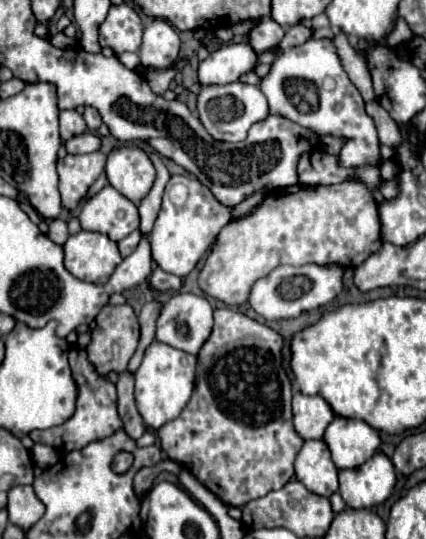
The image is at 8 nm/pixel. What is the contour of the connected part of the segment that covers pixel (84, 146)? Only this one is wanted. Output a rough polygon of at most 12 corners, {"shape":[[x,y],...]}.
{"shape":[[86,130],[64,142],[68,154],[100,150],[100,136]]}

